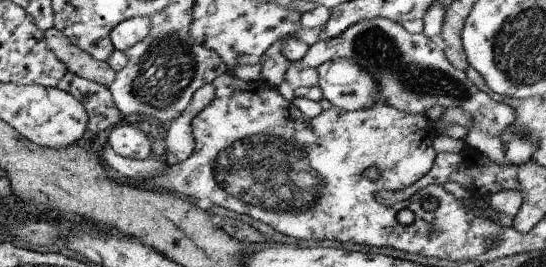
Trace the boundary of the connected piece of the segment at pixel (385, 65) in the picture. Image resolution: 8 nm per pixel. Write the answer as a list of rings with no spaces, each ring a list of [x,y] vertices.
[[[387,18],[365,19],[349,26],[343,34],[339,34],[331,40],[319,41],[310,46],[306,56],[301,60],[301,64],[307,68],[316,69],[325,61],[341,58],[354,59],[355,64],[359,64],[363,70],[367,70],[373,76],[373,80],[379,86],[379,100],[375,103],[387,104],[387,106],[391,106],[395,110],[403,110],[407,114],[426,114],[431,106],[437,106],[437,104],[445,109],[461,108],[463,112],[469,114],[473,121],[464,142],[479,153],[485,154],[491,162],[495,162],[499,166],[509,164],[500,137],[505,128],[514,122],[514,111],[509,106],[493,100],[491,95],[478,90],[474,79],[467,77],[465,71],[454,68],[445,57],[443,46],[439,41],[427,38],[424,33],[411,34],[401,24],[387,20]]]

